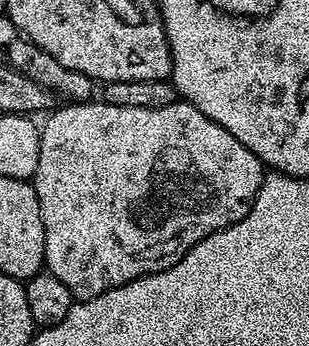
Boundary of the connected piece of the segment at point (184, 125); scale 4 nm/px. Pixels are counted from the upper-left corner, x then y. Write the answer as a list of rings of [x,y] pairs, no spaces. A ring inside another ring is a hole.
[[[179,99],[170,105],[151,109],[148,107],[116,107],[105,103],[94,104],[63,104],[63,109],[55,108],[47,116],[51,117],[46,122],[41,122],[39,166],[36,167],[32,178],[34,190],[40,199],[40,215],[44,219],[46,228],[44,231],[45,268],[52,275],[56,275],[56,279],[60,279],[60,283],[64,283],[64,287],[68,287],[70,294],[80,301],[90,301],[104,291],[115,289],[141,277],[147,277],[150,273],[164,271],[175,265],[180,259],[184,259],[184,255],[189,249],[196,247],[196,243],[200,243],[200,239],[244,219],[244,215],[248,215],[248,211],[260,191],[264,176],[264,166],[259,157],[252,155],[252,151],[248,151],[248,147],[244,147],[244,143],[240,143],[240,139],[236,139],[236,135],[228,135],[228,131],[224,131],[224,127],[220,127],[220,123],[212,123],[212,119],[208,119],[208,115],[204,115],[188,101]]]

